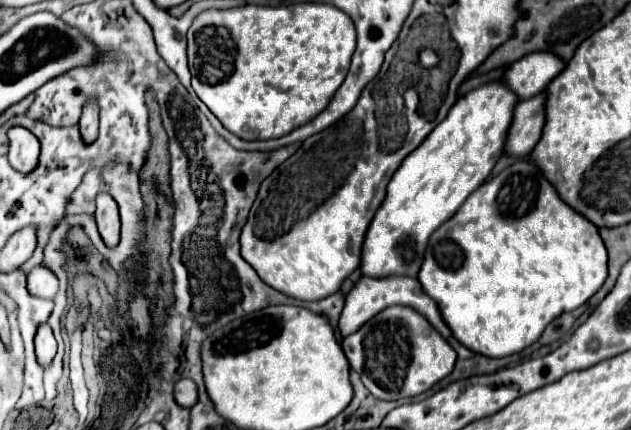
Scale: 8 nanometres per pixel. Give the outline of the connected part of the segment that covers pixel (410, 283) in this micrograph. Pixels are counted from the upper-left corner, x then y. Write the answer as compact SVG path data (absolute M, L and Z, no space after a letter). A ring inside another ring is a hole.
M361 277L357 281L357 285L351 289L351 293L345 299L345 307L339 319L339 331L343 337L347 337L349 333L357 331L357 327L361 327L365 321L369 321L373 315L377 315L381 309L389 307L389 305L409 305L413 309L417 309L421 315L425 315L429 319L429 323L441 331L441 335L445 339L451 339L451 329L447 327L447 323L441 317L441 311L437 307L437 303L423 291L419 279L413 277L383 277L383 279L373 279L373 277Z

